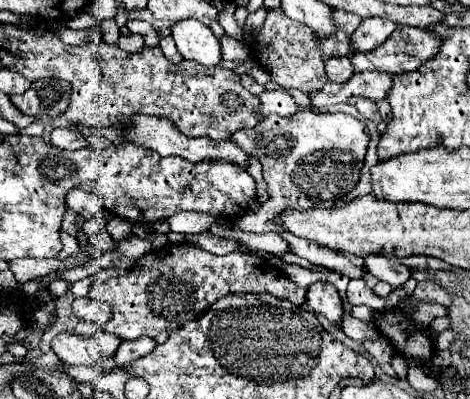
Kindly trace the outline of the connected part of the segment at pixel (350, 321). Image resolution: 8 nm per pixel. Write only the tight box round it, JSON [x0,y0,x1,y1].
[342,315,378,343]

